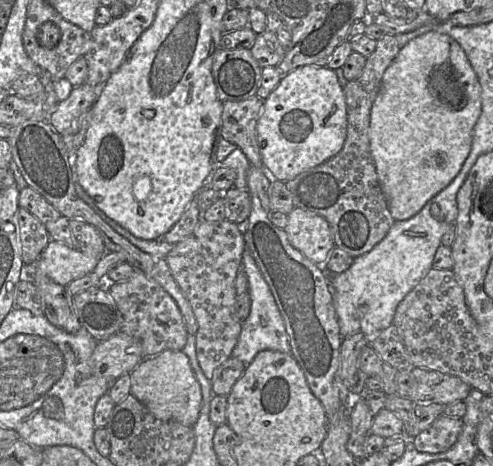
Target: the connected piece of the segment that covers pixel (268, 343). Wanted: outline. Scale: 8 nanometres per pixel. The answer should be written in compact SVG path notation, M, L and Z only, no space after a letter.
M245 248L242 255L242 270L248 279L251 309L248 317L242 323L242 330L231 357L237 358L246 365L249 365L256 355L263 350L275 350L291 354L289 337L274 295L248 248Z

